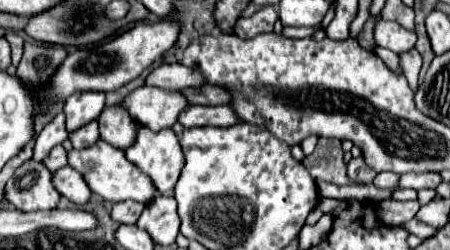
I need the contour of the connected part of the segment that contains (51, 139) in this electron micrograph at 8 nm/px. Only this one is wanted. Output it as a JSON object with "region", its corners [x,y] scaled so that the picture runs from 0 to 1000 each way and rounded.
{"region":[[[133,448],[98,520],[93,536],[84,544],[80,560],[80,584],[76,584],[76,640],[98,640],[98,624],[129,576],[138,576],[147,552],[151,552],[151,528],[147,528],[147,496],[142,496],[147,464],[142,448]]]}

